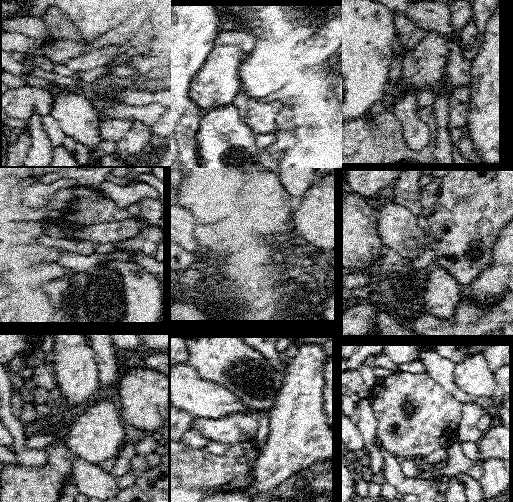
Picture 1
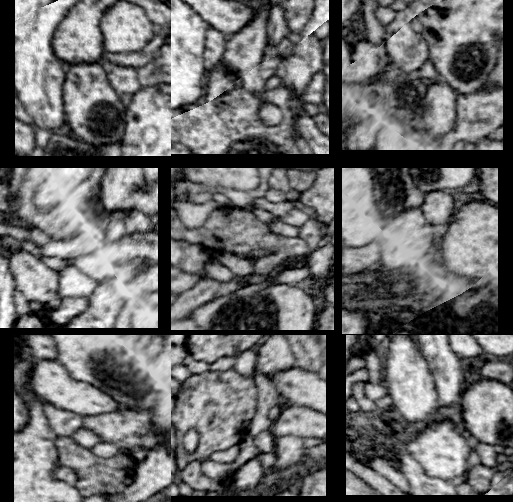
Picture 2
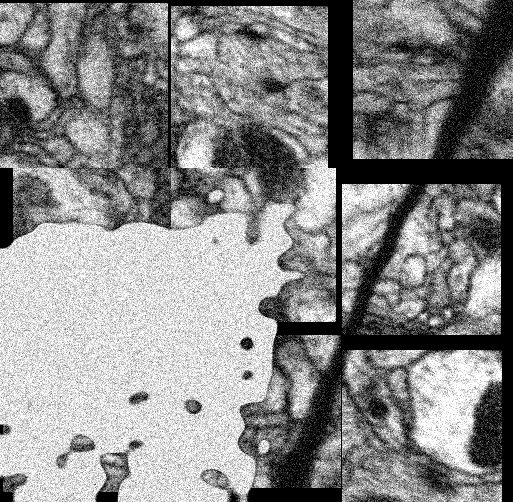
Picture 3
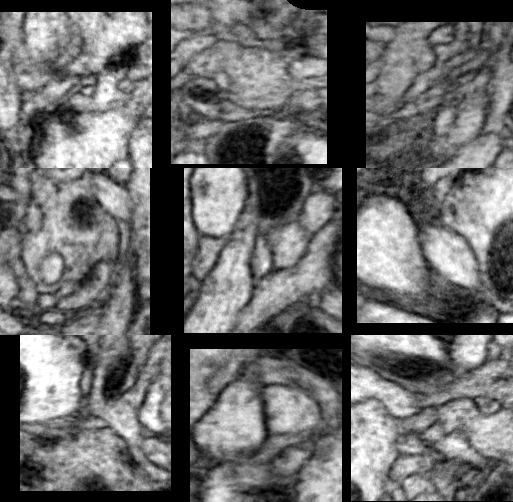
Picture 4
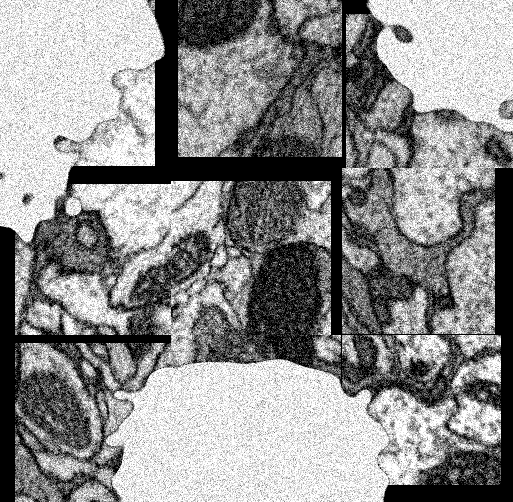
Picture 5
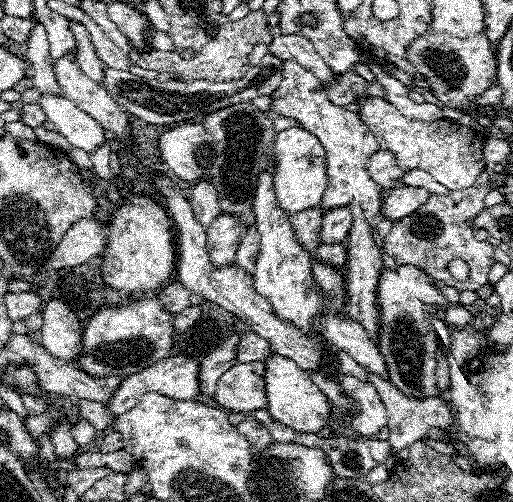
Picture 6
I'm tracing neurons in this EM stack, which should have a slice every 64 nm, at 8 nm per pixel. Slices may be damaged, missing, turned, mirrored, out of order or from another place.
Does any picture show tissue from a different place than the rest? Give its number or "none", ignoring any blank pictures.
5

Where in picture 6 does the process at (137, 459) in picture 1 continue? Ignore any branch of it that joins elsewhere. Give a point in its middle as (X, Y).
(32, 115)

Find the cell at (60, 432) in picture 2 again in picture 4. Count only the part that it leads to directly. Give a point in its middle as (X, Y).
(421, 423)

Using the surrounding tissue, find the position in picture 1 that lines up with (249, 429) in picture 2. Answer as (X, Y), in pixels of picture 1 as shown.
(454, 438)

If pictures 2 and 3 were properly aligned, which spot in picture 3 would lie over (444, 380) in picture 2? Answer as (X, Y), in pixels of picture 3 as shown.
(65, 64)

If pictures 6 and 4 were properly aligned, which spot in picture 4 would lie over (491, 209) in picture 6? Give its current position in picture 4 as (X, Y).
(23, 193)

